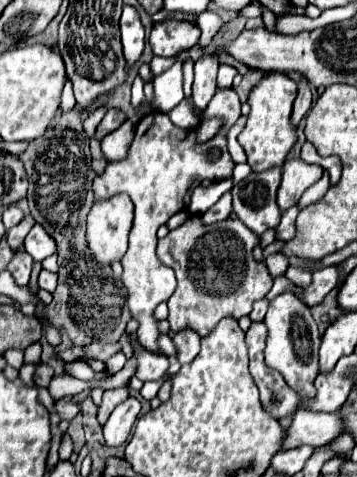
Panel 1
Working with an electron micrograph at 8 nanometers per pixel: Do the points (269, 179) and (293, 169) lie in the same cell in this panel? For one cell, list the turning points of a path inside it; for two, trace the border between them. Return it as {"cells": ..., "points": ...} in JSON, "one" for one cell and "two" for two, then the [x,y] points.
{"cells":"two","points":[[281,167],[282,175],[281,182],[277,191],[277,203],[279,209],[283,213]]}

